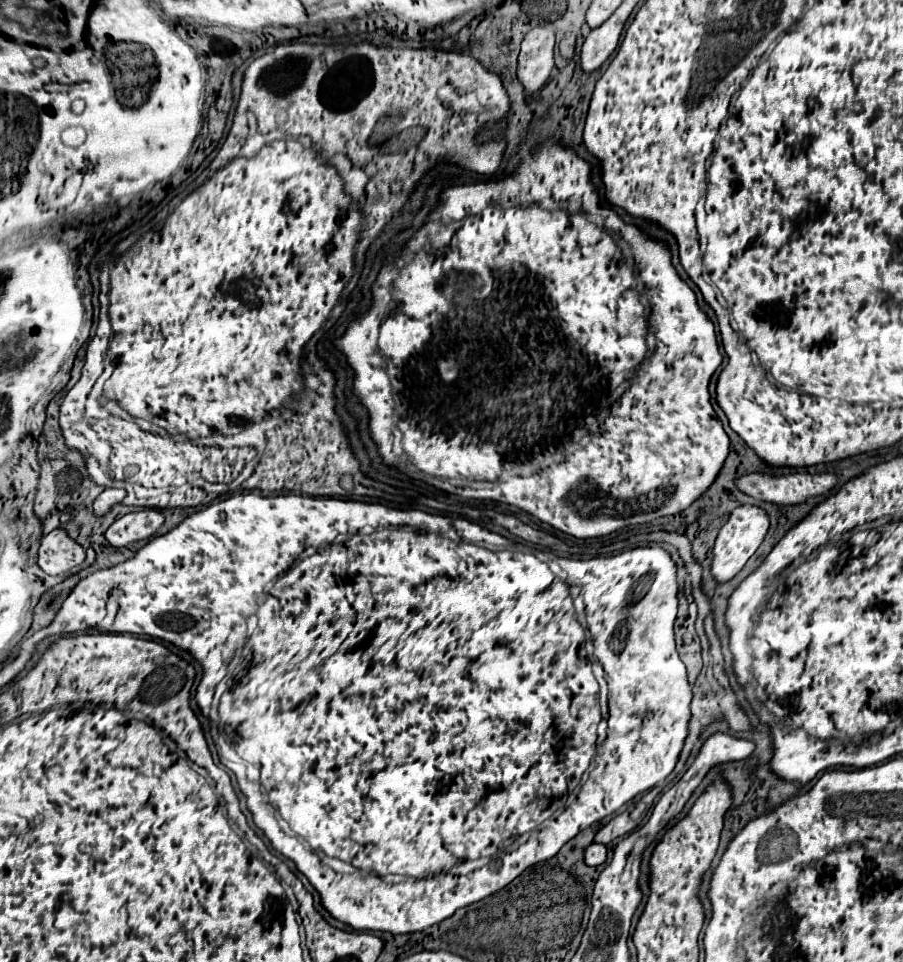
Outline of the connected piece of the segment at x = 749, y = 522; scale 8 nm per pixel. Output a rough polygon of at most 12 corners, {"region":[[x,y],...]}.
{"region":[[753,505],[737,507],[717,535],[711,573],[739,573],[769,529]]}

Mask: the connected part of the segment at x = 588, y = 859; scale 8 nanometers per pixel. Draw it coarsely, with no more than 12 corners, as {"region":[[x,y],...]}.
{"region":[[593,843],[585,849],[585,863],[603,865],[607,847]]}

